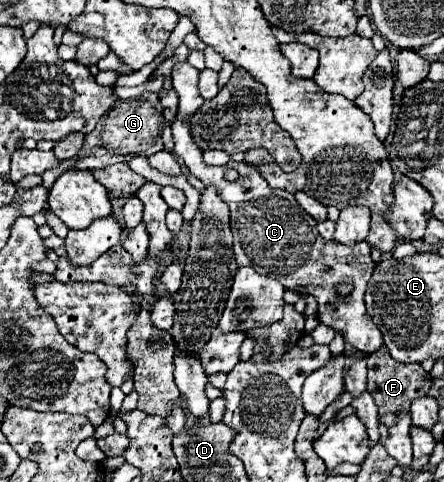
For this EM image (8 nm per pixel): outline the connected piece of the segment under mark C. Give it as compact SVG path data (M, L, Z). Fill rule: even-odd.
M177 63L171 69L171 81L173 89L179 93L179 113L177 121L171 125L173 137L175 137L175 155L181 163L187 165L187 169L199 177L205 185L217 185L219 197L229 205L231 209L231 229L233 229L233 251L237 257L237 265L253 267L259 275L267 275L277 279L285 291L293 291L299 295L313 295L319 309L317 319L319 323L339 331L347 343L351 343L357 351L369 355L375 353L383 345L381 331L373 325L371 317L367 315L363 295L367 289L367 281L375 269L375 263L371 261L371 249L367 241L361 241L359 245L347 247L337 241L325 241L315 227L313 217L301 209L301 205L295 201L295 197L283 189L273 189L269 183L251 167L245 163L229 161L225 167L211 167L203 161L201 149L193 143L191 131L189 131L189 117L203 105L203 99L197 91L197 77L199 71L193 69L189 63ZM225 169L237 169L239 179L237 181L225 181L223 173ZM353 279L353 293L345 299L337 297L335 289L341 281Z

